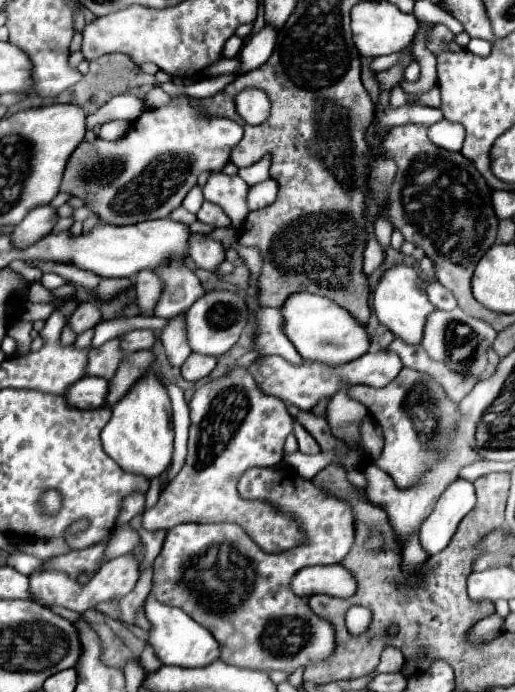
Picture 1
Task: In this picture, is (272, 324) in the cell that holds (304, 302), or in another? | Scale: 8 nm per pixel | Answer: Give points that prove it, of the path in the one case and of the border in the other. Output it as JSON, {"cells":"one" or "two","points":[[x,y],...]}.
{"cells":"two","points":[[281,308],[284,333],[288,336],[288,339],[291,339],[296,351],[303,357],[303,360]]}

